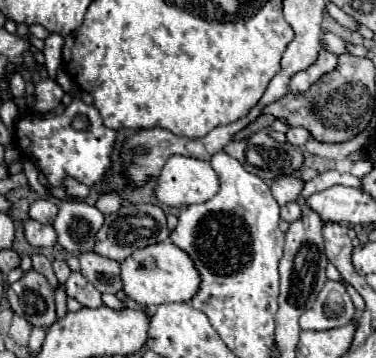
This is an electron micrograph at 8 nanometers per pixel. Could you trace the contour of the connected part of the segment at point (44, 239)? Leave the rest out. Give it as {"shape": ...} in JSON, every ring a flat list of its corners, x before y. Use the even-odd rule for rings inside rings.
{"shape":[[33,219,25,221,25,237,33,247,53,247,57,243,57,233,53,225,43,225]]}

